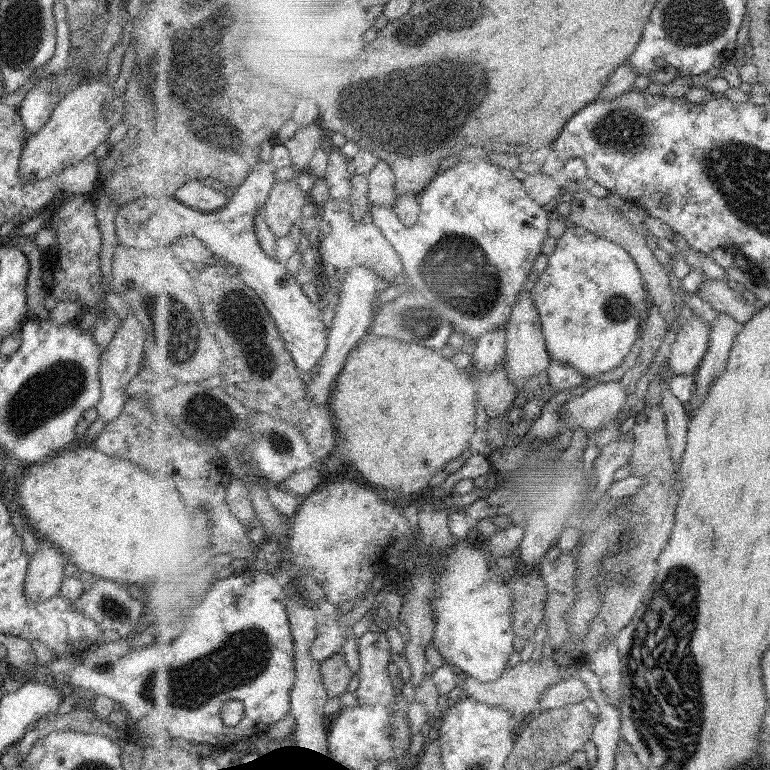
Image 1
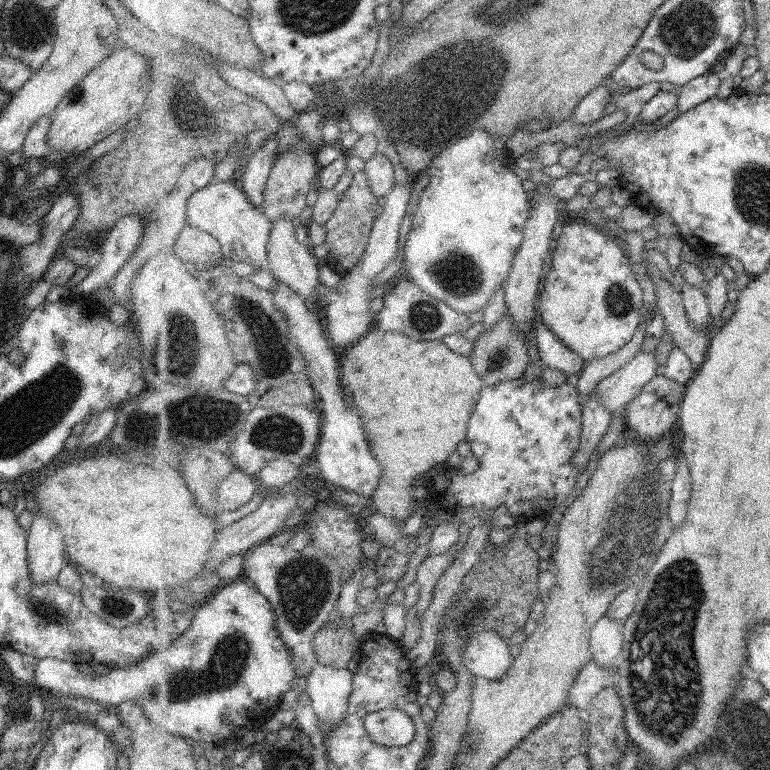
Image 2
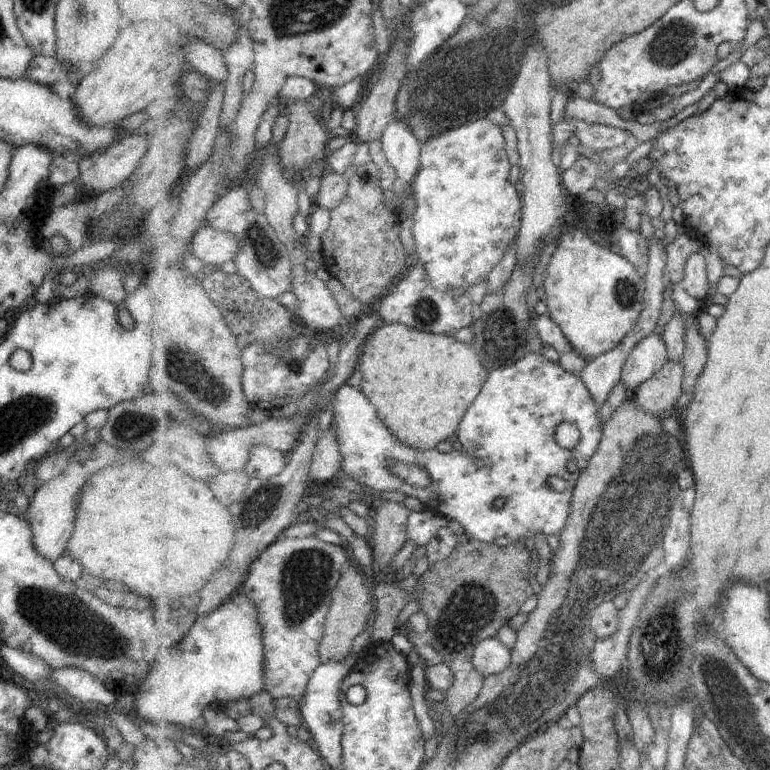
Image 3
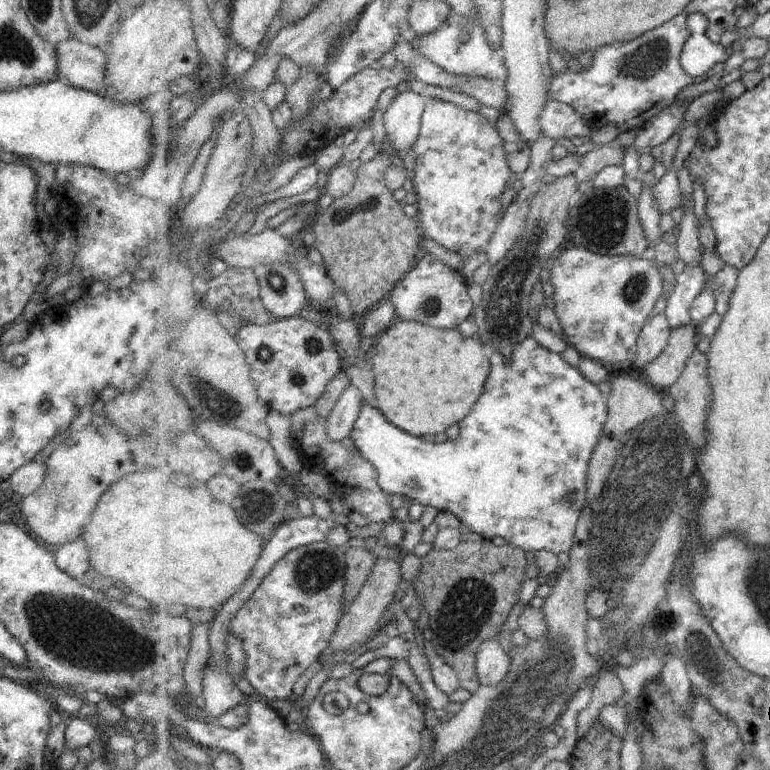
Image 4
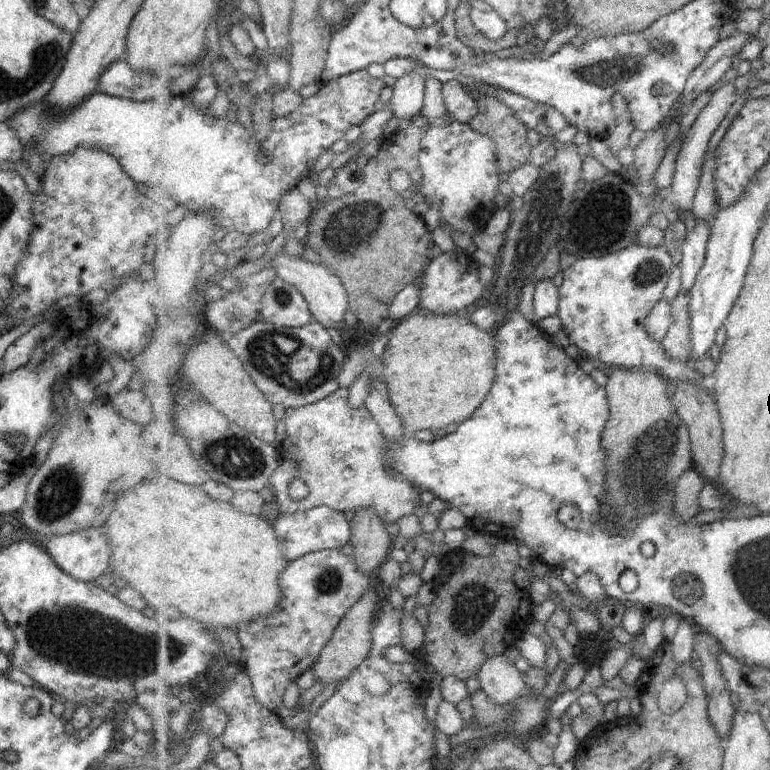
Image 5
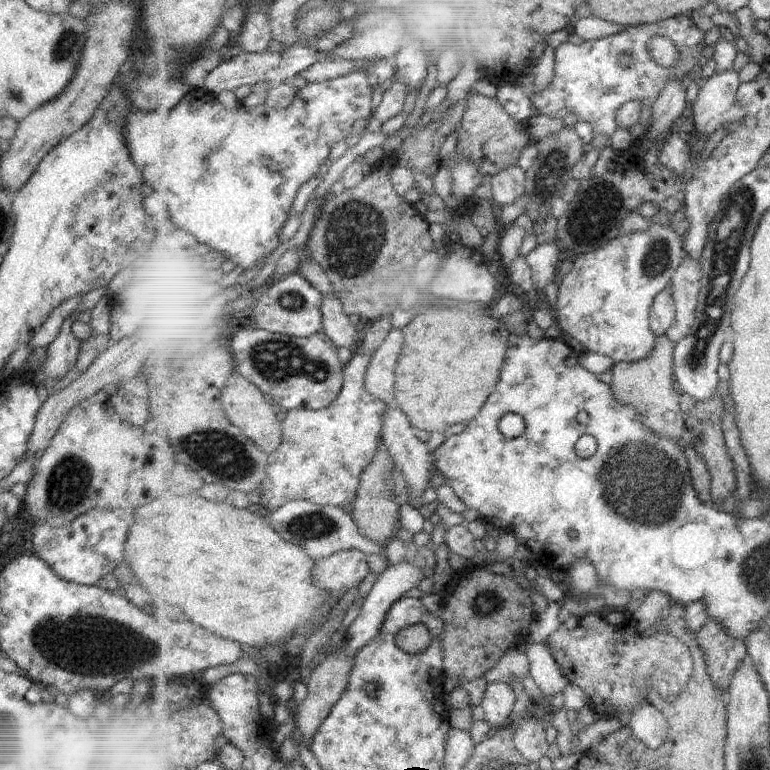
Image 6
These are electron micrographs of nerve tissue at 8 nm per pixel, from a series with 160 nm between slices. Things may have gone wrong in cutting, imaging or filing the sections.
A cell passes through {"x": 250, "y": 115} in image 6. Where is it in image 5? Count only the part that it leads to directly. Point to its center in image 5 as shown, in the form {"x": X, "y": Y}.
{"x": 211, "y": 164}

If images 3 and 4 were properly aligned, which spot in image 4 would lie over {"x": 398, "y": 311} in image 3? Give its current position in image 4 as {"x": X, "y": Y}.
{"x": 398, "y": 311}

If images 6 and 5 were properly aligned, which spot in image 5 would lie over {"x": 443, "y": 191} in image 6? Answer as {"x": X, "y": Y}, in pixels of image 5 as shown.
{"x": 443, "y": 191}

